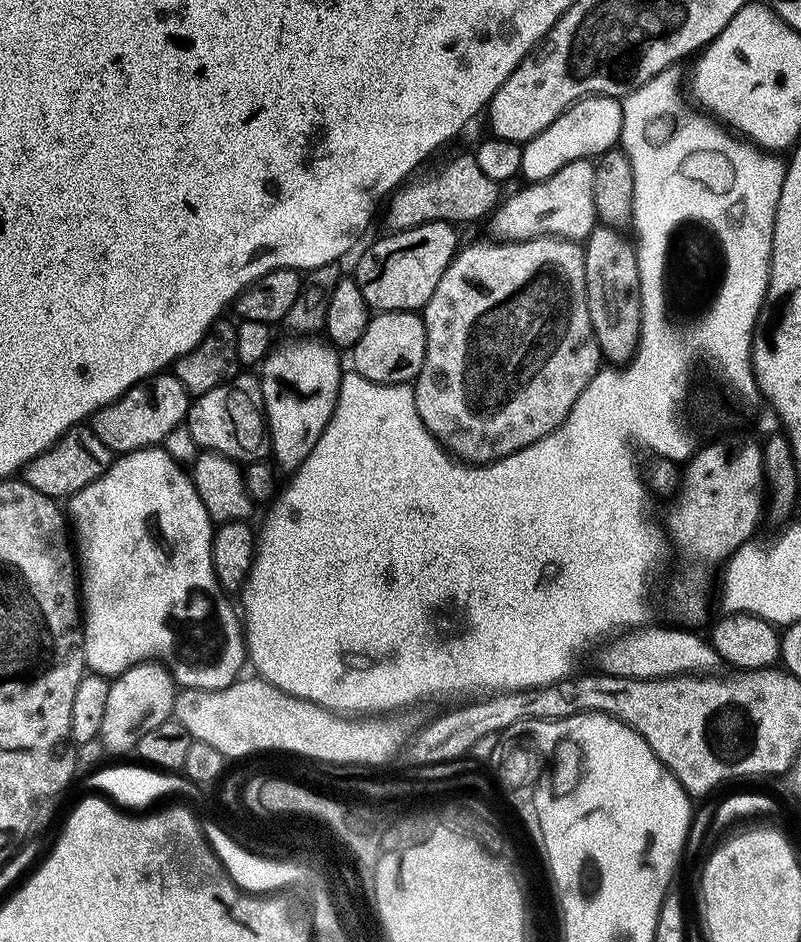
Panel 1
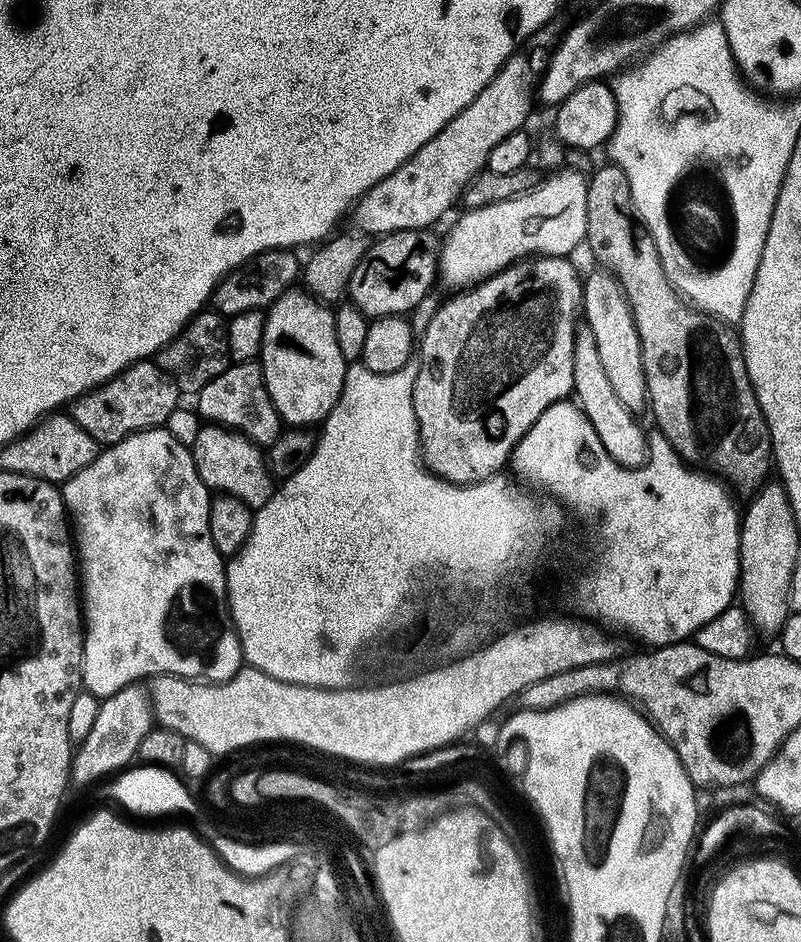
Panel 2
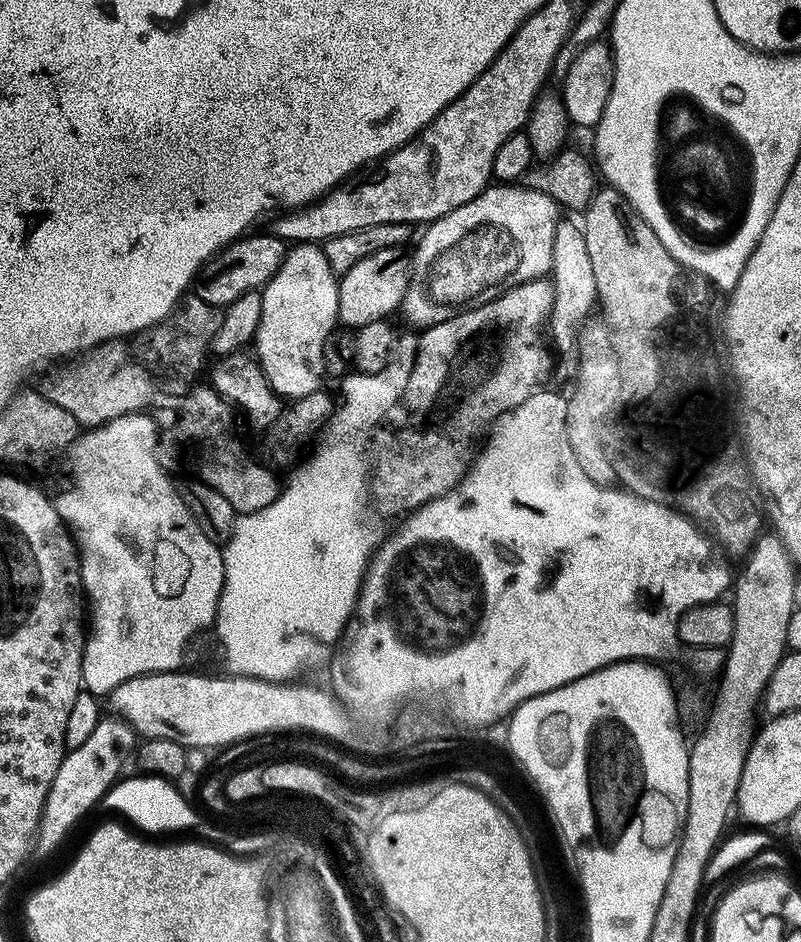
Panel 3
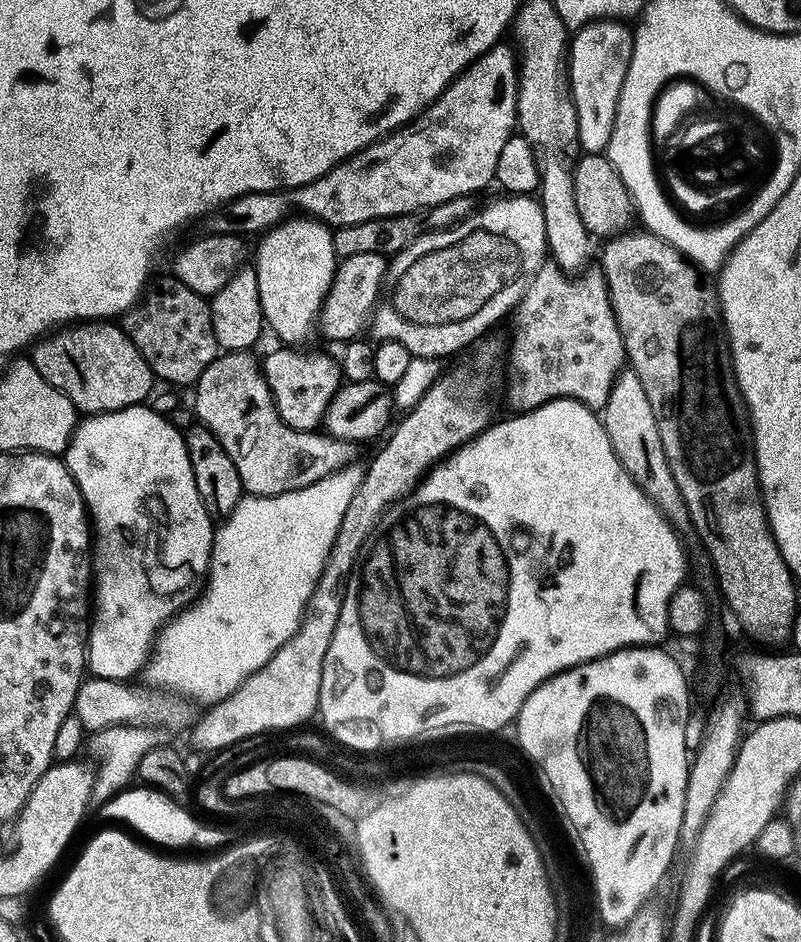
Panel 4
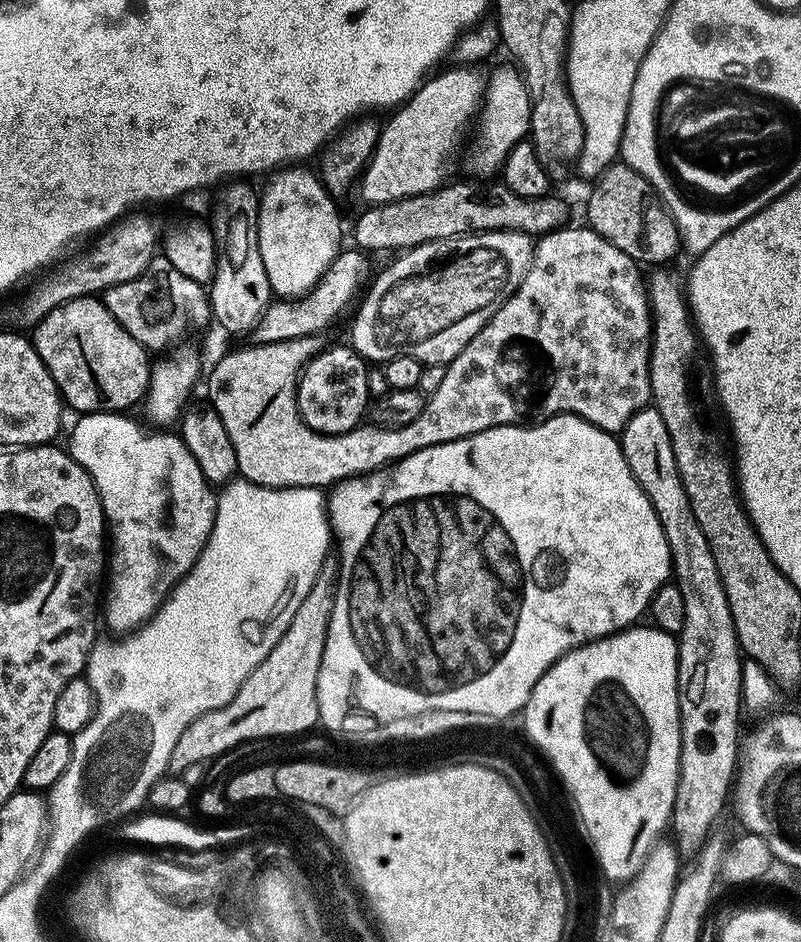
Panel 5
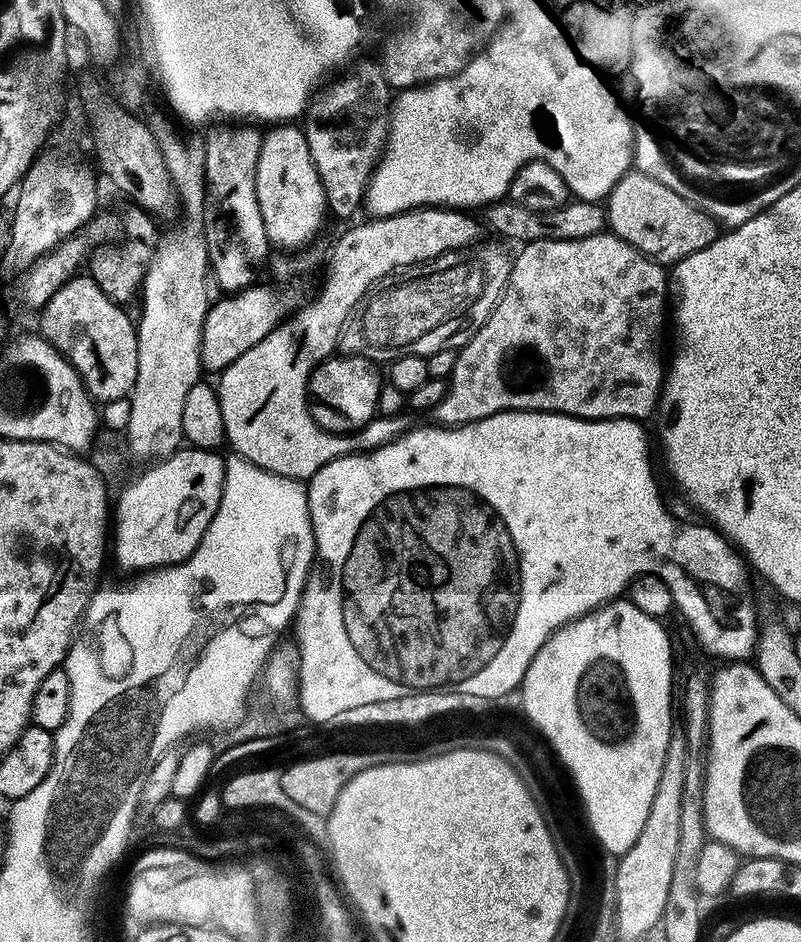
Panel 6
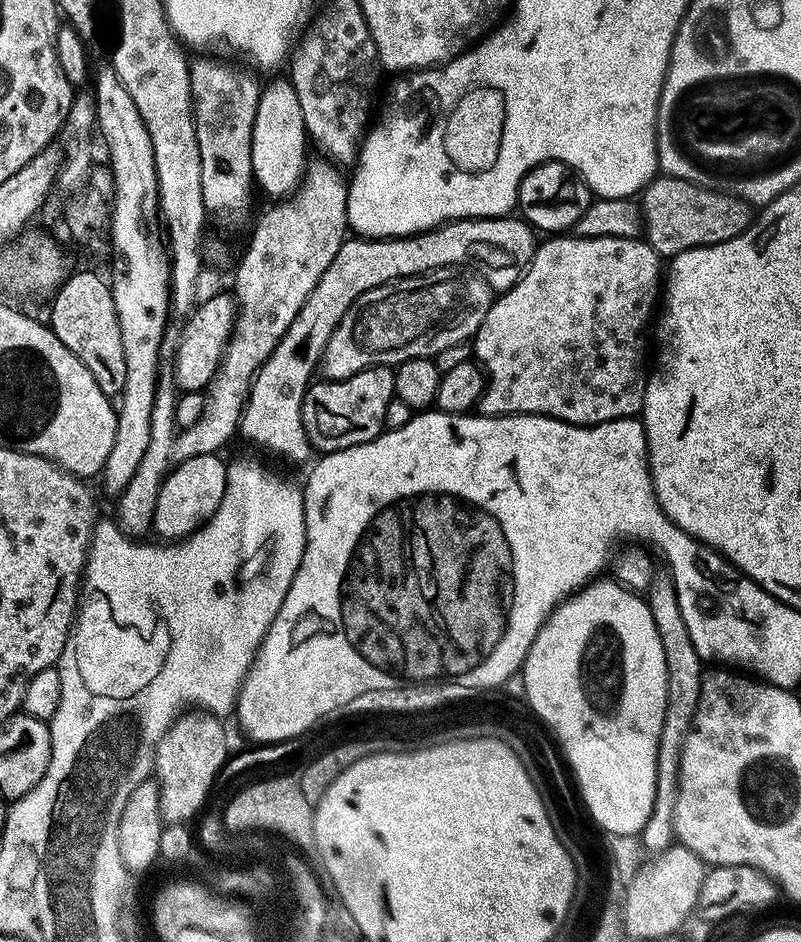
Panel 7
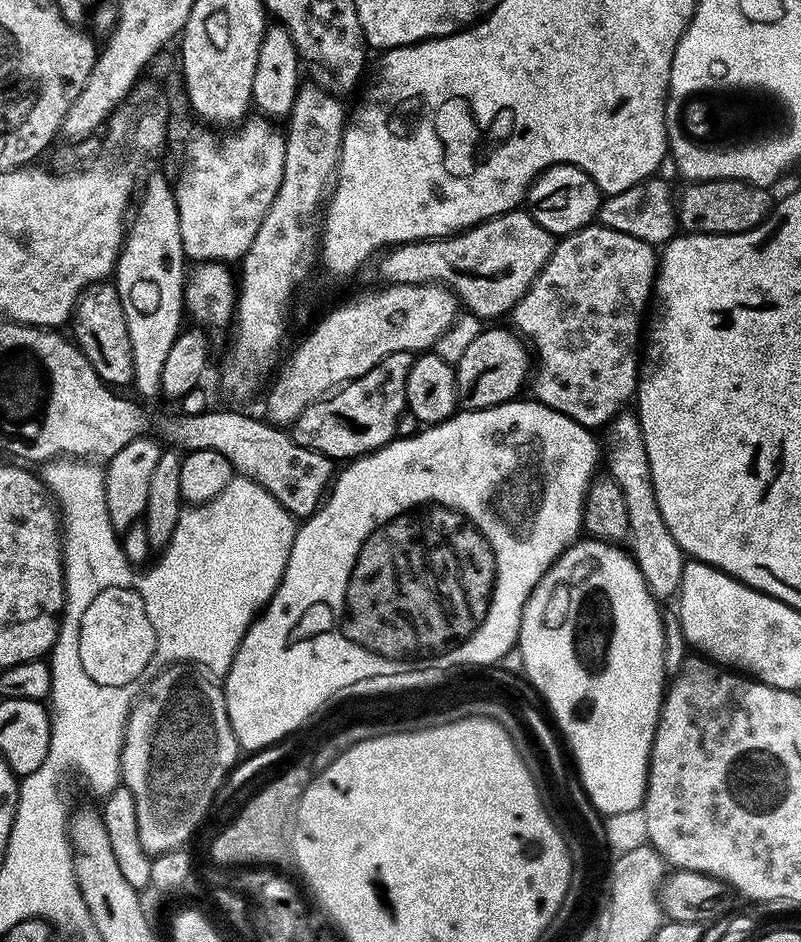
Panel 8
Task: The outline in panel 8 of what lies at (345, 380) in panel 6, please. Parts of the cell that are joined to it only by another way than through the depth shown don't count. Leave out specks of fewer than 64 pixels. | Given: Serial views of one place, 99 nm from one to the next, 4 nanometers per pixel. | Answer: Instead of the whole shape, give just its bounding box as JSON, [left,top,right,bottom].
[291,352,413,458]

